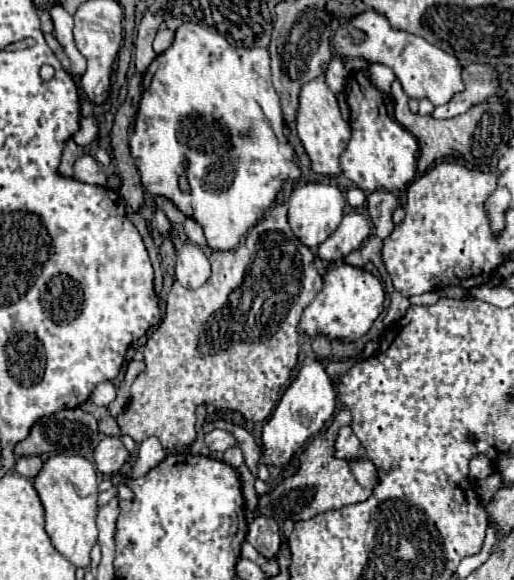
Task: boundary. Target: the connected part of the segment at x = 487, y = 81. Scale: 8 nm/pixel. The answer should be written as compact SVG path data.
M469 65L463 69L463 79L465 79L465 91L457 93L449 103L435 107L431 117L435 119L451 119L457 115L463 115L469 107L475 103L485 101L491 97L497 87L497 73L485 65Z

